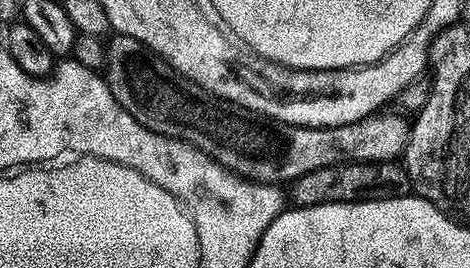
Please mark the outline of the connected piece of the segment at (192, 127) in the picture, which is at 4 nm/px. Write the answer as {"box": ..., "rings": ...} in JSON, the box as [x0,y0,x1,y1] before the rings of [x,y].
{"box":[104,34,411,184],"rings":[[[117,34],[108,40],[104,79],[116,102],[149,132],[183,140],[235,177],[243,176],[238,178],[255,180],[258,184],[289,182],[309,172],[324,170],[324,166],[394,162],[403,155],[410,137],[411,121],[393,116],[390,110],[331,128],[279,124],[269,116],[218,99],[204,90],[204,86],[181,76],[164,57],[136,42],[136,38]]]}

